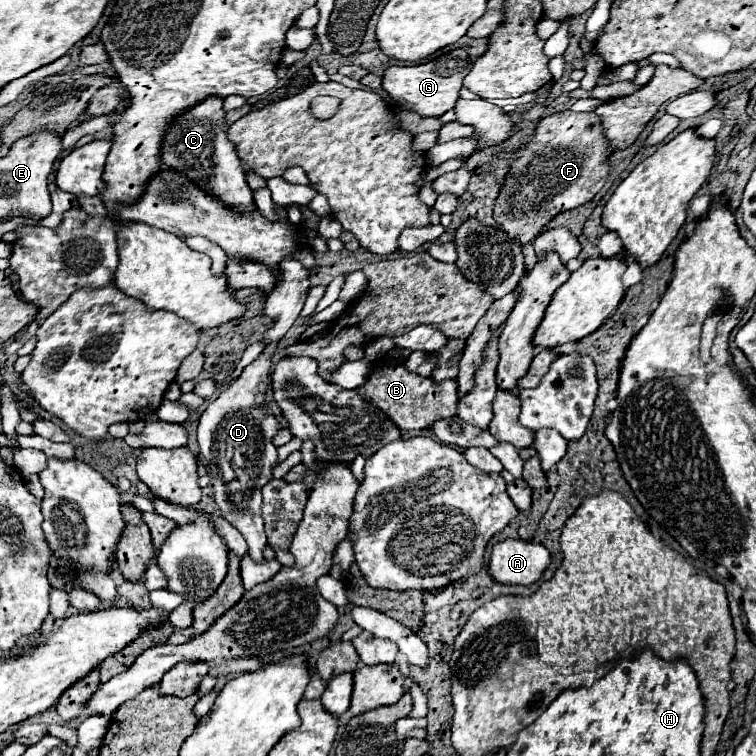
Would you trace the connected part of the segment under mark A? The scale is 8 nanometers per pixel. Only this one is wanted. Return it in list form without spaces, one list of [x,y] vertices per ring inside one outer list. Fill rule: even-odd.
[[[508,538],[494,546],[488,574],[498,584],[530,586],[542,578],[548,566],[550,552],[542,544]]]

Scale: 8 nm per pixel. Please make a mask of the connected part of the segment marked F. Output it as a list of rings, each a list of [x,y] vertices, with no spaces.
[[[564,110],[544,116],[536,124],[532,134],[522,142],[522,146],[510,158],[510,170],[496,198],[492,218],[496,220],[500,230],[504,230],[512,240],[518,240],[520,244],[532,242],[536,236],[542,234],[544,226],[550,220],[554,220],[554,216],[590,202],[600,192],[610,170],[608,158],[610,158],[610,144],[602,134],[600,116],[596,112]]]

